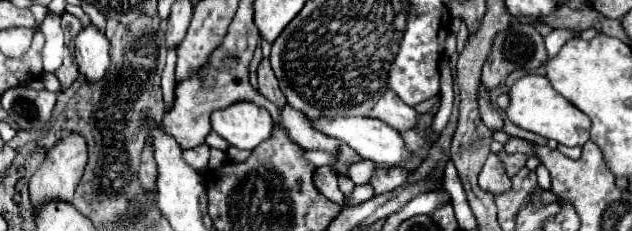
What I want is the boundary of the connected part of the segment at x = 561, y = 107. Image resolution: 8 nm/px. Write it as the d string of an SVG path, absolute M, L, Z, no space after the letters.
M528 74L516 80L508 92L510 106L506 116L520 128L536 132L544 138L556 140L564 146L584 146L590 140L590 118L584 112L578 112L574 104L570 104L562 94L558 94L550 80L540 74Z

